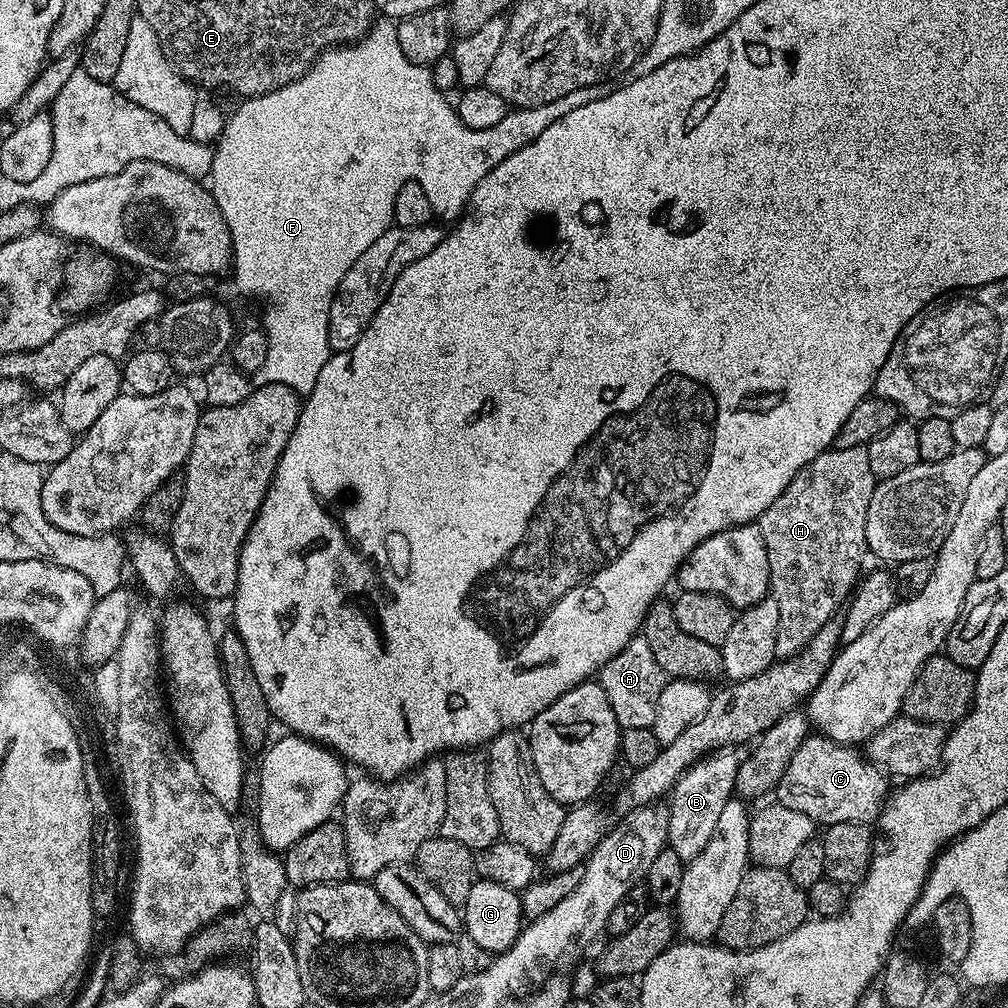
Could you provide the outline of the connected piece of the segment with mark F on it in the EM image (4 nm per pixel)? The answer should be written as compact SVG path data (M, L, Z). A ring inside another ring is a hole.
M380 18L373 23L367 34L347 46L329 48L317 55L316 63L309 68L308 73L270 94L247 97L236 108L233 116L229 115L224 121L224 129L221 130L219 139L215 141L213 154L213 166L210 175L210 191L219 206L219 219L228 230L228 239L232 245L231 263L236 270L236 284L248 296L261 300L265 304L264 321L262 327L266 338L270 342L270 350L266 353L266 362L262 362L262 370L254 373L254 380L257 385L281 384L290 386L290 390L307 394L314 390L318 382L318 374L322 374L322 366L326 366L330 355L328 347L328 315L330 314L330 302L334 302L336 287L342 282L346 270L358 262L358 254L370 250L374 242L388 228L393 227L392 211L394 210L394 198L398 190L407 180L416 180L426 190L426 198L430 198L430 206L433 213L441 221L455 221L463 213L468 205L468 199L472 192L510 154L522 150L546 126L554 126L558 118L570 114L570 110L578 110L578 106L586 106L586 102L597 100L602 95L599 87L583 88L582 90L570 90L570 94L562 94L562 98L554 98L554 102L546 102L542 106L533 108L518 108L505 111L502 122L498 126L490 126L482 130L474 130L460 121L456 115L456 109L446 101L445 93L440 92L434 86L431 71L423 64L410 62L402 54L402 46L398 46L398 34L396 33L397 21L392 18Z

